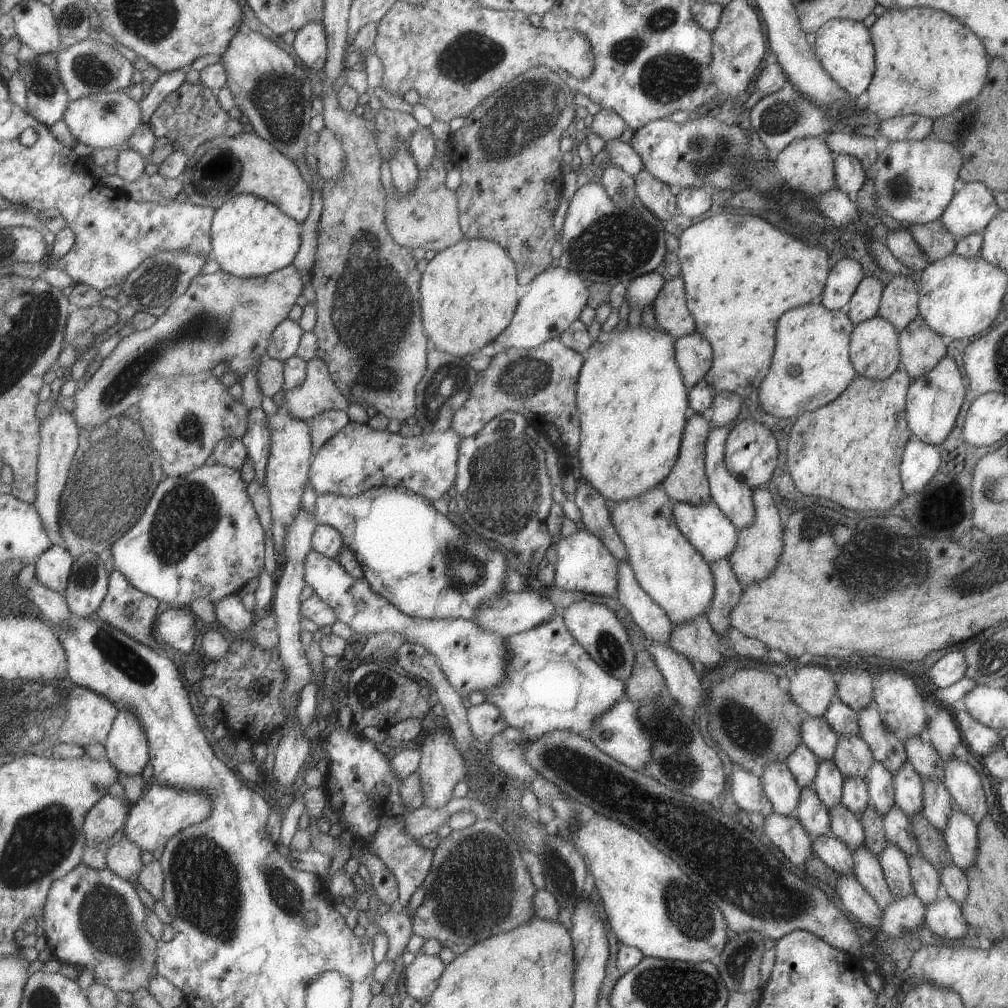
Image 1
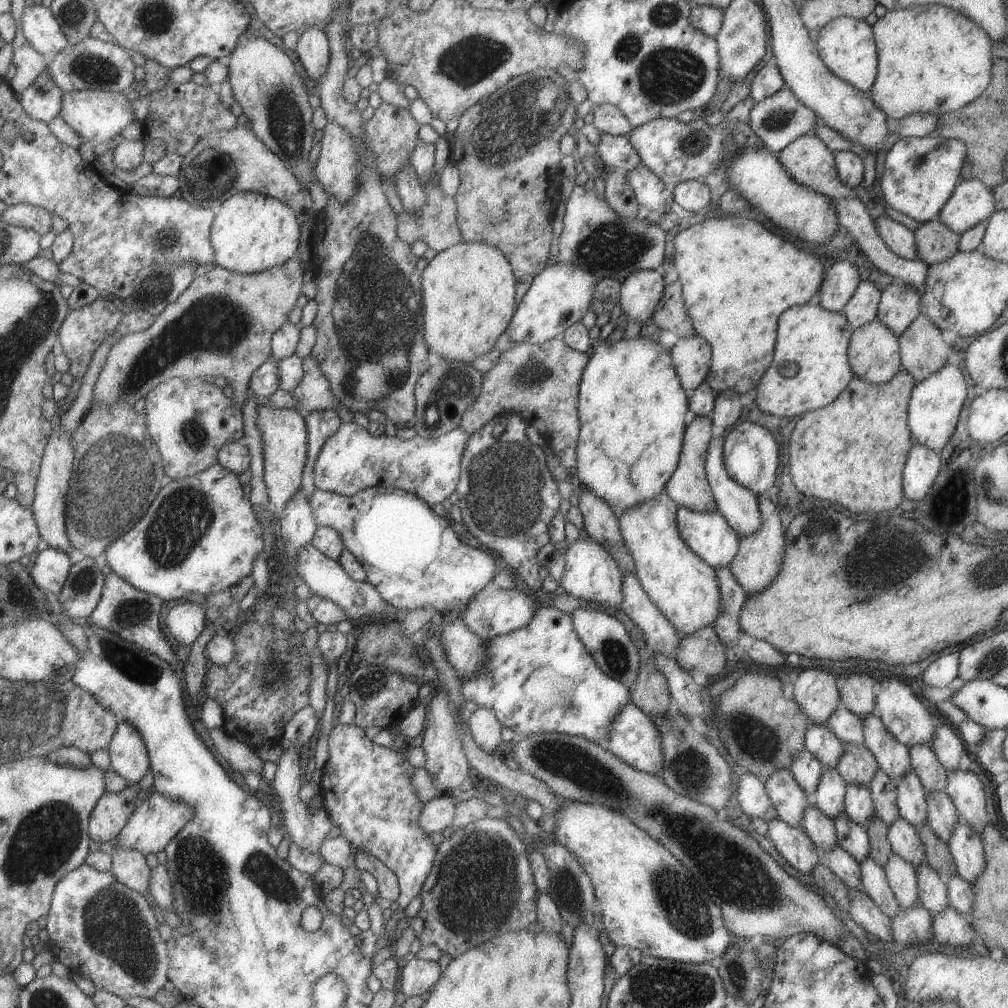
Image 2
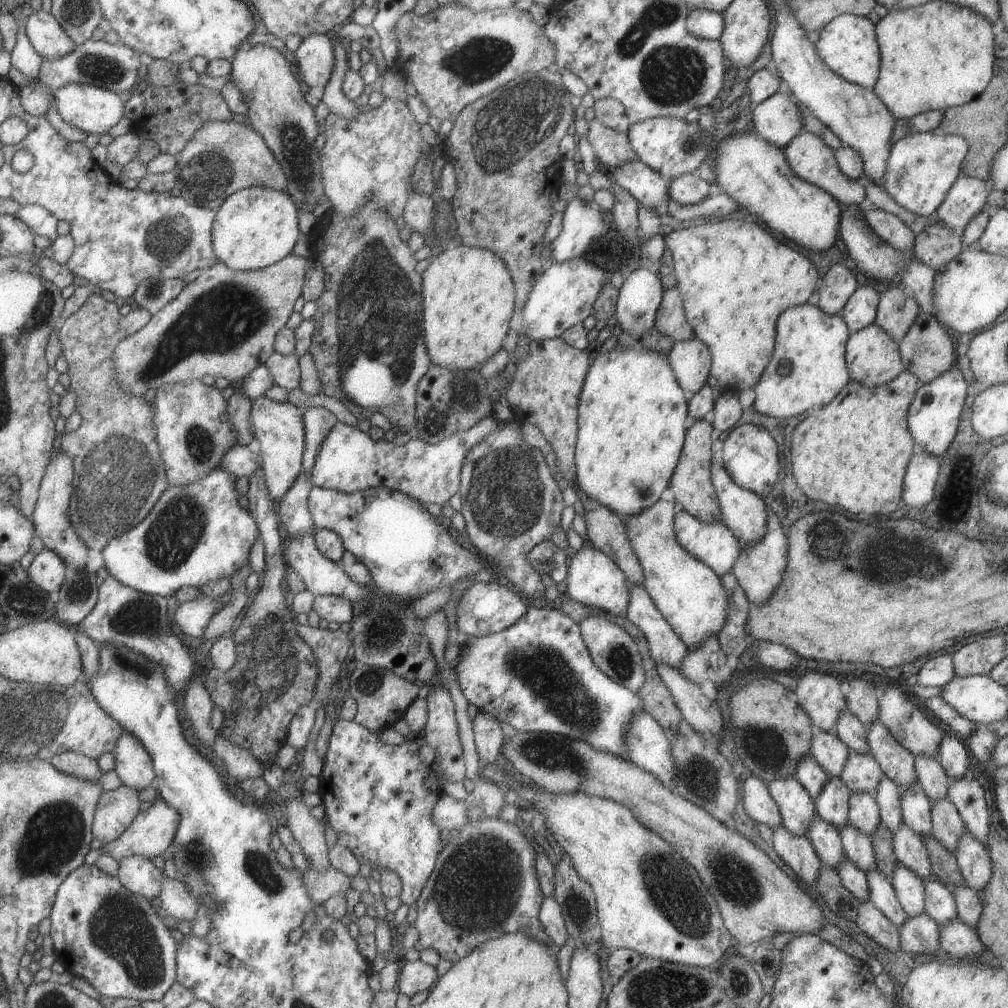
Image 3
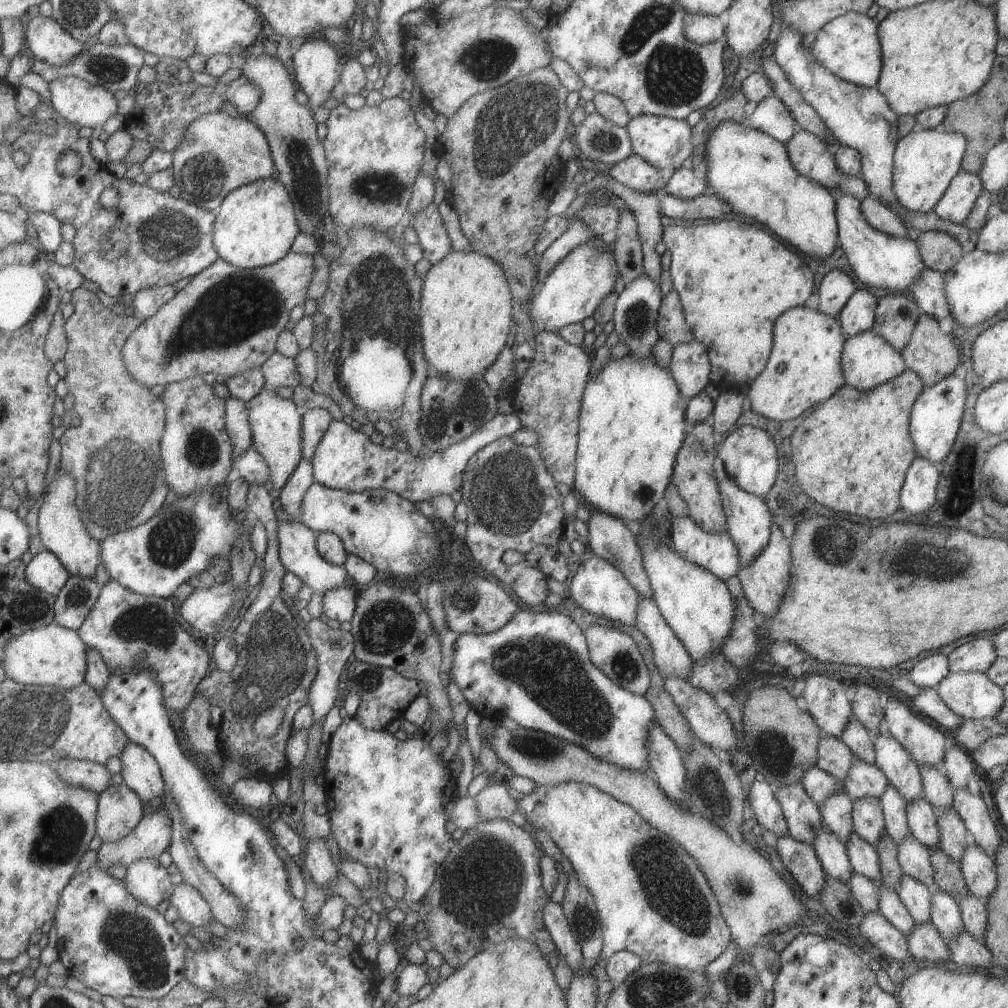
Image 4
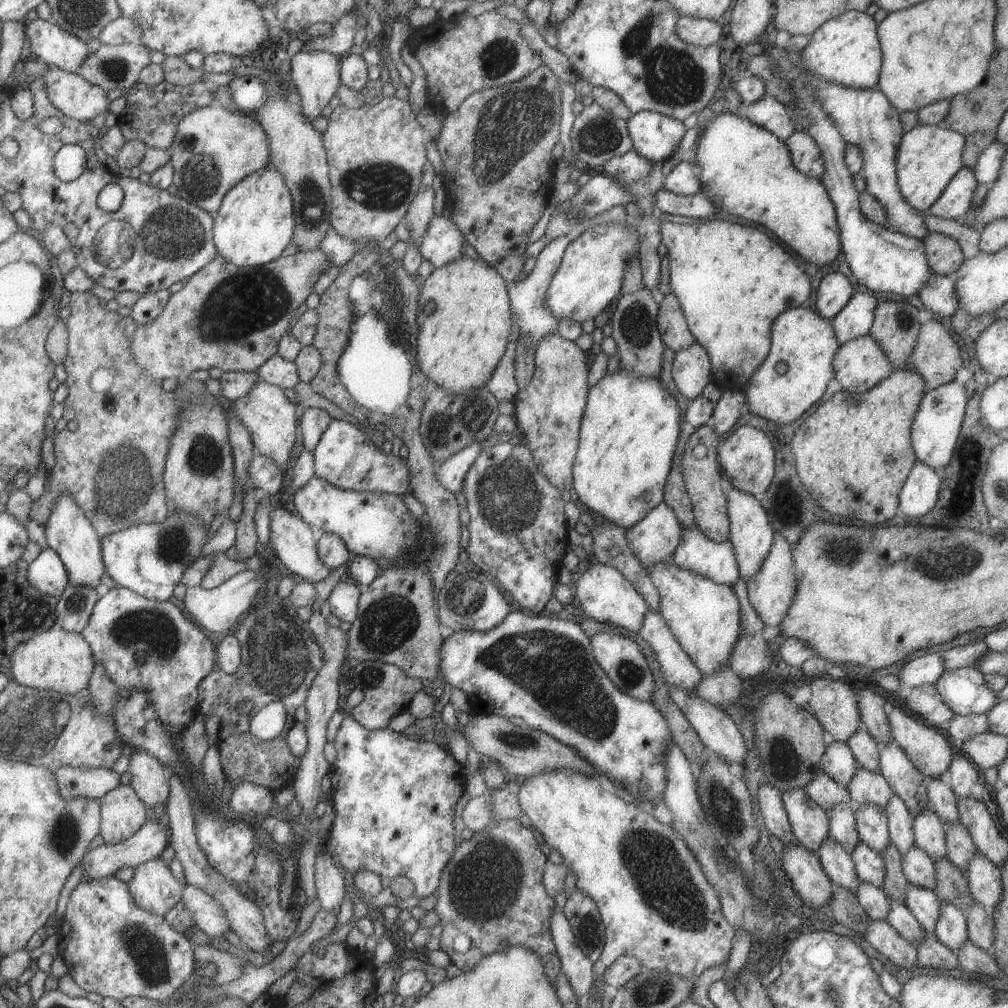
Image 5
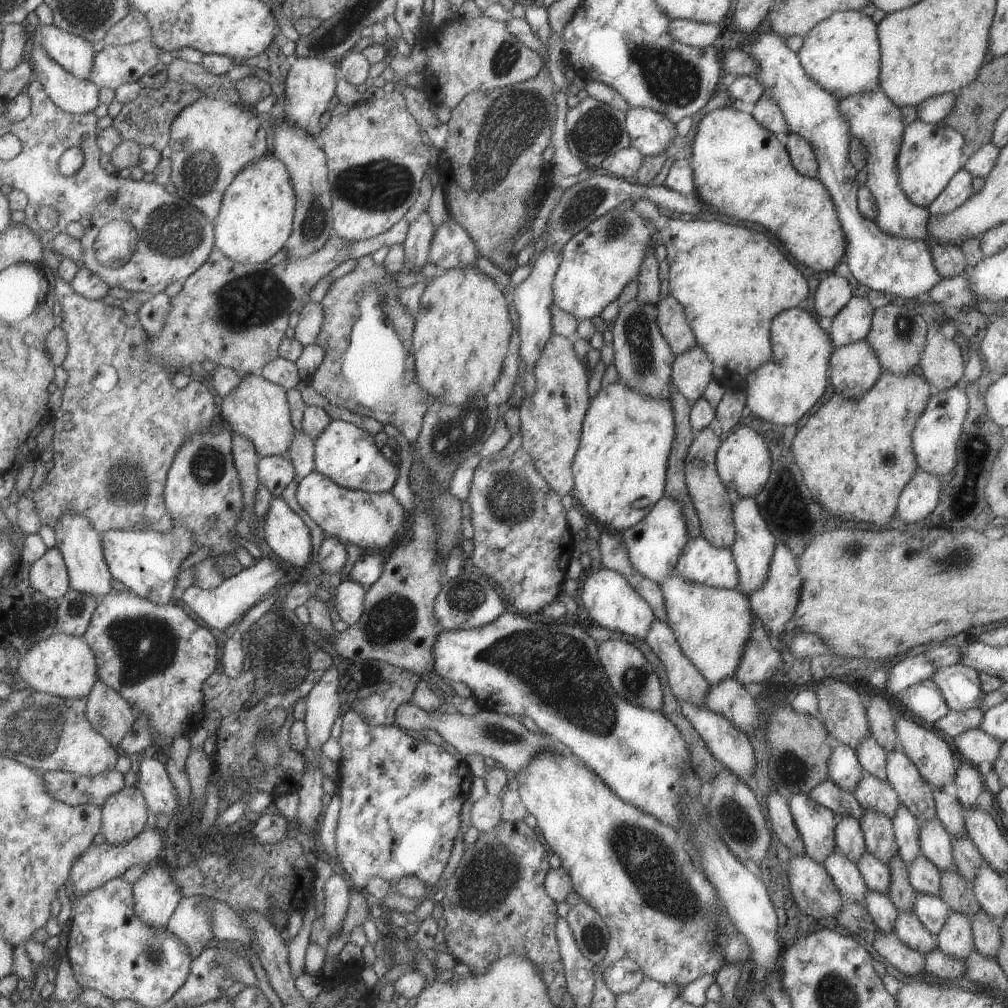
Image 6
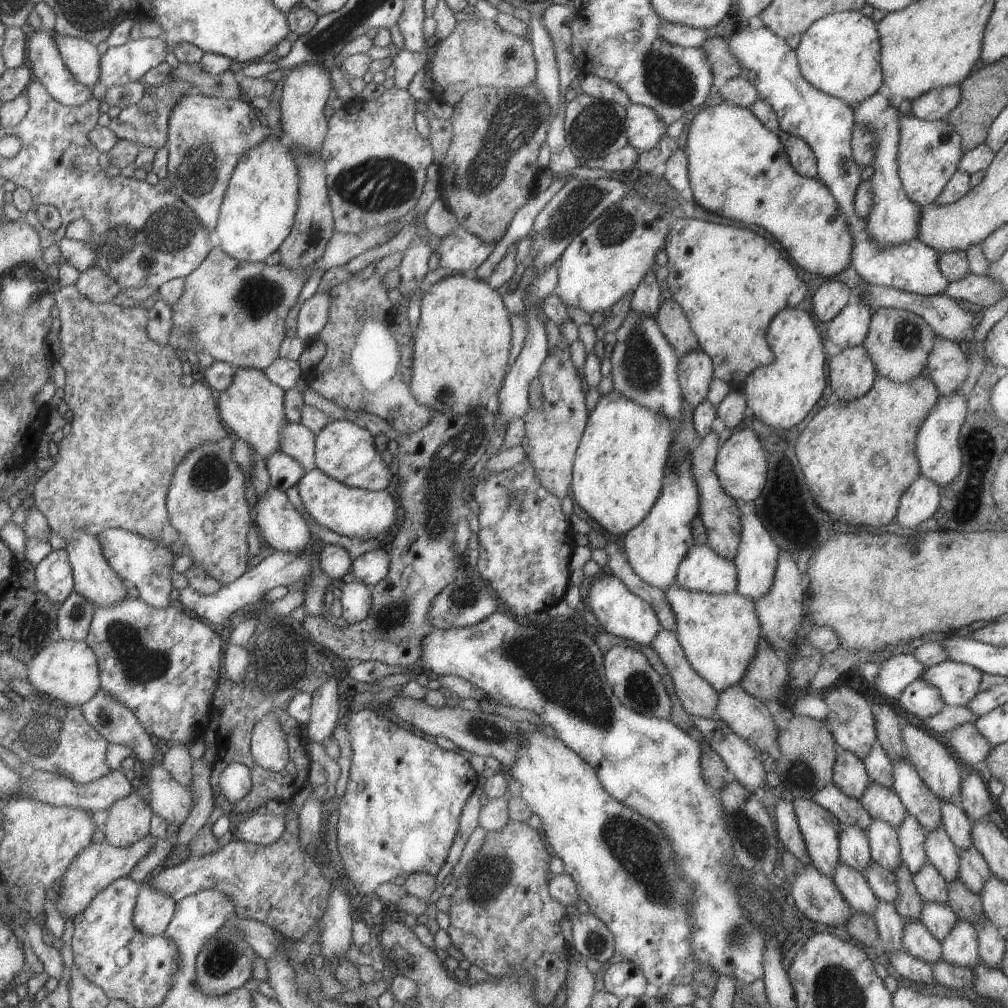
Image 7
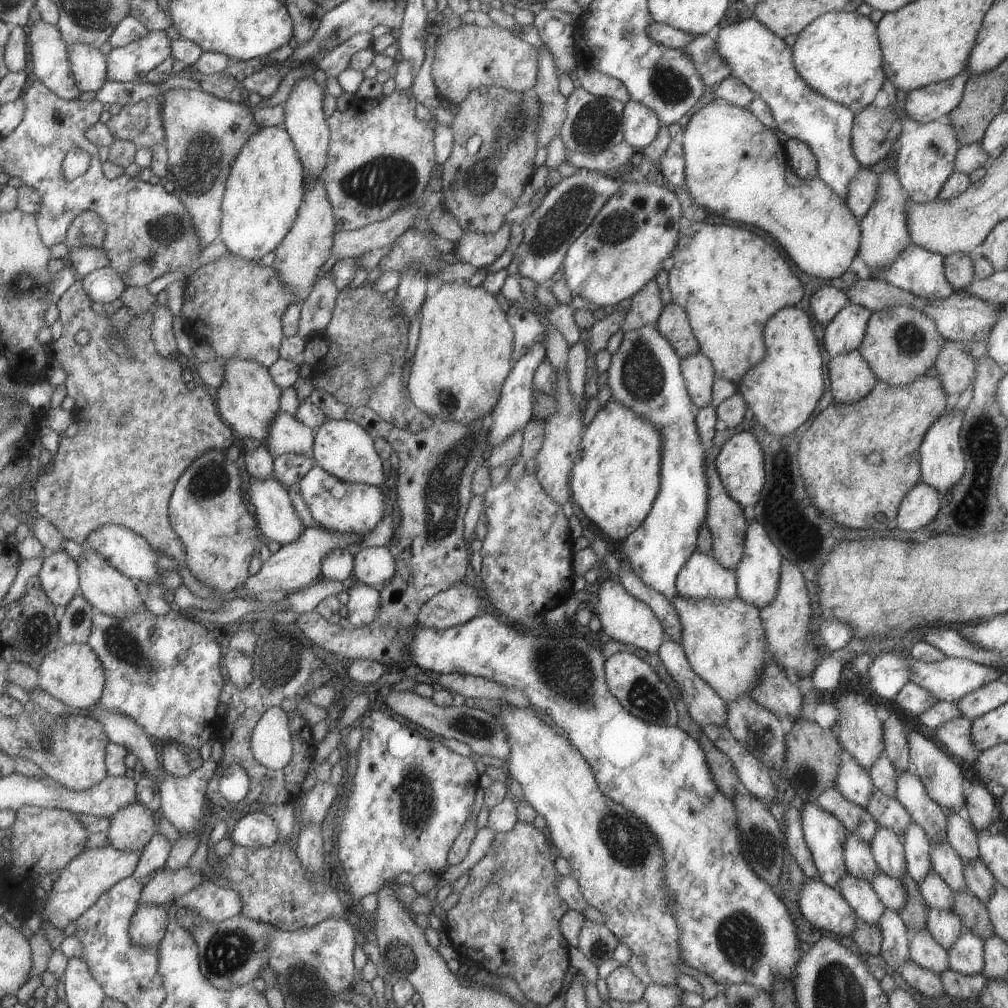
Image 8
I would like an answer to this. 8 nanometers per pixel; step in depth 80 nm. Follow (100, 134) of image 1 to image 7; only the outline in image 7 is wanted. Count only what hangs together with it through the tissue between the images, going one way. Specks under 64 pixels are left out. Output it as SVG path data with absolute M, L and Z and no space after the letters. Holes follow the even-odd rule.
M43 26L42 29L33 30L28 46L30 66L32 67L35 79L51 91L51 94L64 105L81 106L84 105L91 97L91 88L80 83L71 69L66 65L62 52L59 50L58 40L56 39L56 30L48 29Z

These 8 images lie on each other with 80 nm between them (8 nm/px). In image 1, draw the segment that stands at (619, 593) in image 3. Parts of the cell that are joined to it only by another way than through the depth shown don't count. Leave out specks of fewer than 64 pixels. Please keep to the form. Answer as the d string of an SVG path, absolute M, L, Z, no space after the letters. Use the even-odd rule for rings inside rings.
M577 526L568 536L553 539L555 550L555 576L553 585L561 590L585 592L596 596L616 597L617 595L617 560L609 550L590 534L584 527Z

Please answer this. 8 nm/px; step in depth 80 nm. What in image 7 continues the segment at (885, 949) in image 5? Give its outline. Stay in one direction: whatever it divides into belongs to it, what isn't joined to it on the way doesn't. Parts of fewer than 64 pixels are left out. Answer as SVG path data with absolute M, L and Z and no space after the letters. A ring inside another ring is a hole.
M905 950L893 951L888 953L886 957L894 970L903 978L907 978L907 980L911 980L915 984L927 987L935 986L931 964L913 958Z

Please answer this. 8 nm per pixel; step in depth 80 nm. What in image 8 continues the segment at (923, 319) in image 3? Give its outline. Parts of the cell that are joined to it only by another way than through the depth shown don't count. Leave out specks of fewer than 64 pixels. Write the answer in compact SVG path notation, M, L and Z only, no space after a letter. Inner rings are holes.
M945 342L937 353L933 370L944 390L952 400L974 381L976 364L972 354L966 354L961 345Z

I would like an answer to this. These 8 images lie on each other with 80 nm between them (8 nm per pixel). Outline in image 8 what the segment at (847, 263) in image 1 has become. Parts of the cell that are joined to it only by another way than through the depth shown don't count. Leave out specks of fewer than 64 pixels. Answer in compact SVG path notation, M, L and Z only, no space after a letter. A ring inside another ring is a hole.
M823 285L809 298L810 311L814 320L826 325L848 303L843 290Z

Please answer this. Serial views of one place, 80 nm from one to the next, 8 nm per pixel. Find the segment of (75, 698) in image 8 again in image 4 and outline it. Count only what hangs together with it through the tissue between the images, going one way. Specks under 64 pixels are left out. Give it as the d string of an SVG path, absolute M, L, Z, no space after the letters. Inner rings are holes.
M55 622L14 638L6 646L6 661L1 667L7 677L24 685L53 685L74 689L87 680L88 644L81 638L79 631Z

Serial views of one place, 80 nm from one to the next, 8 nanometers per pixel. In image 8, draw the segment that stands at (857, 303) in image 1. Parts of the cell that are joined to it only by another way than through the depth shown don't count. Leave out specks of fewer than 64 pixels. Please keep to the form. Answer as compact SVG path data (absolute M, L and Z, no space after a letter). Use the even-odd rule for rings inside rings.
M847 303L824 325L823 348L830 357L858 348L871 316L867 308Z

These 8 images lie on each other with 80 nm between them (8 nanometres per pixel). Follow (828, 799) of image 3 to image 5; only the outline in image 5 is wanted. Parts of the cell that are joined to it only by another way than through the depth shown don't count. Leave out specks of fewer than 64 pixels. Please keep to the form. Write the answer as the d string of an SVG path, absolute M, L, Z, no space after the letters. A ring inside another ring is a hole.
M845 803L834 804L828 812L828 825L829 836L851 854L857 843L860 842L853 808L849 808Z

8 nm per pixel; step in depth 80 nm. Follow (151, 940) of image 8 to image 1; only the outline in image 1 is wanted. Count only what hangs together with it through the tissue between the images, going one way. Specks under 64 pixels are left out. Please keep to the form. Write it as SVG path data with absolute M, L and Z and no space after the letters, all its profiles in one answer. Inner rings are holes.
M123 835L107 850L108 868L131 883L139 883L139 874L143 870L141 854L143 854L142 849Z

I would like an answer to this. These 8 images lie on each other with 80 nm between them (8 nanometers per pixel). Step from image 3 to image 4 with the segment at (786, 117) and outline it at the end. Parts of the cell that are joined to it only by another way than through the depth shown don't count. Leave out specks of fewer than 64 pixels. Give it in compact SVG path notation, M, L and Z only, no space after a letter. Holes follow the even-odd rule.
M773 94L762 98L745 122L783 144L798 128L789 109Z

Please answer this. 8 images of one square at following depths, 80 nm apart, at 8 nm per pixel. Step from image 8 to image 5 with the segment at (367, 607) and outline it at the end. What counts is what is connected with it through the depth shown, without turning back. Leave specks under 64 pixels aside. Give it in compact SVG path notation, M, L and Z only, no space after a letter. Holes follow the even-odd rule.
M351 580L336 583L327 598L330 612L340 621L351 624L357 616L358 596L361 590L355 582L351 584Z

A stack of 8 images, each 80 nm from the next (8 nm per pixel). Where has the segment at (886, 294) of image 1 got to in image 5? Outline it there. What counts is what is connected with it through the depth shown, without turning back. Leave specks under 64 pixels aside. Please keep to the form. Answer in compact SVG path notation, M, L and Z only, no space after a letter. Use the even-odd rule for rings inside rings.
M890 297L877 303L874 308L874 319L868 335L886 354L893 369L909 363L921 326L917 319L919 307L914 300Z

